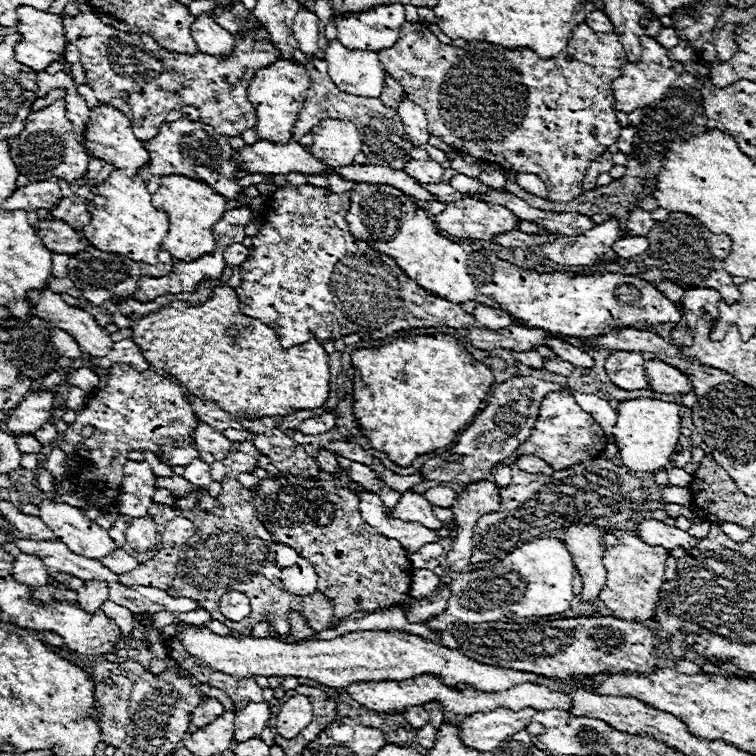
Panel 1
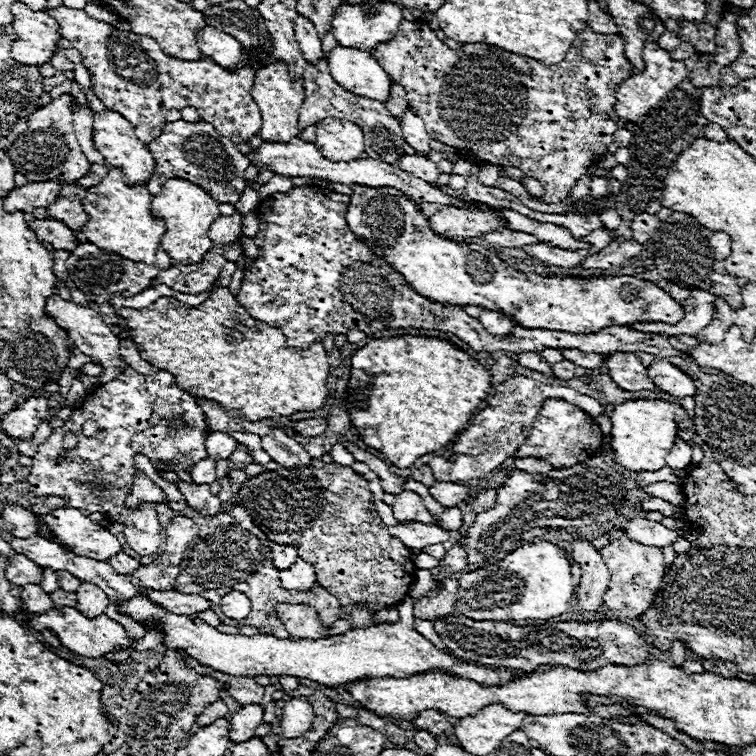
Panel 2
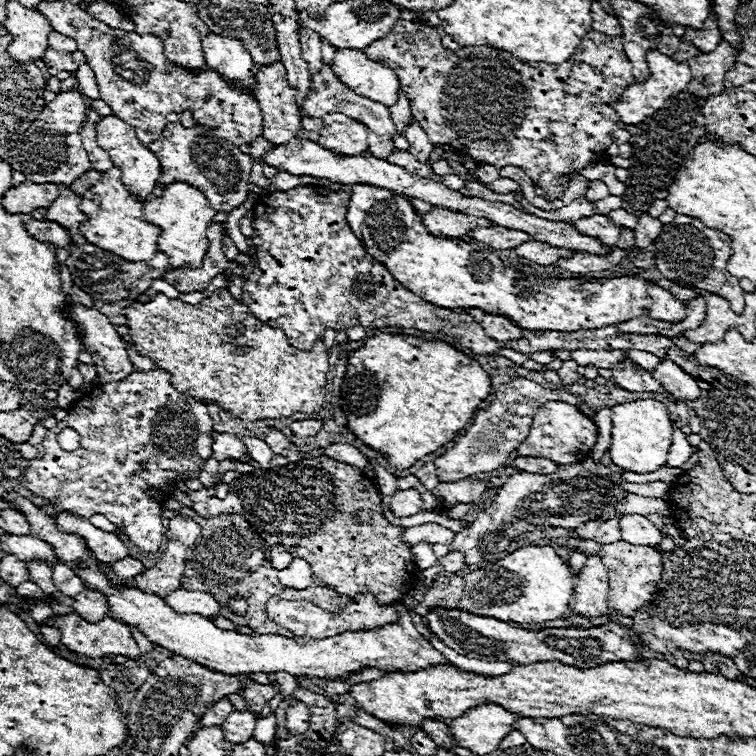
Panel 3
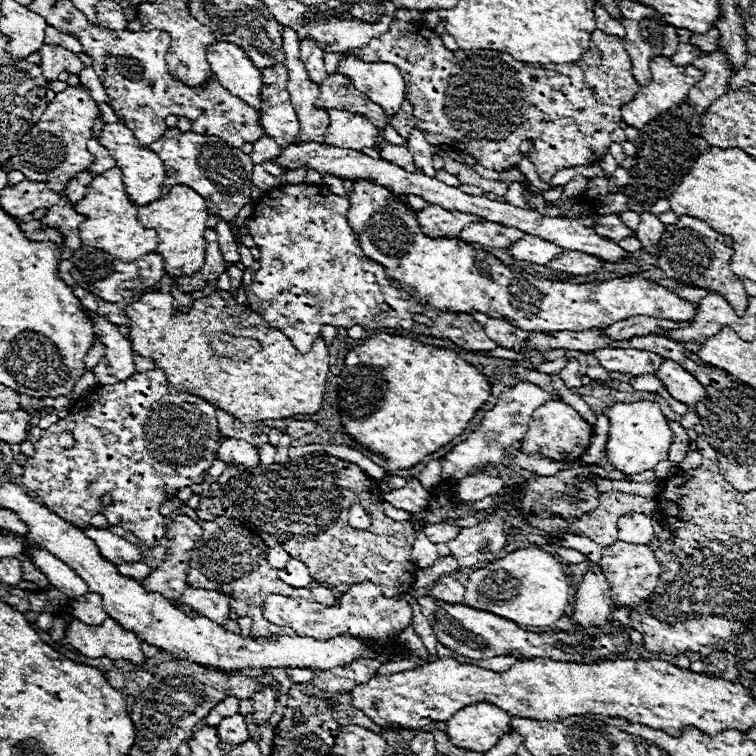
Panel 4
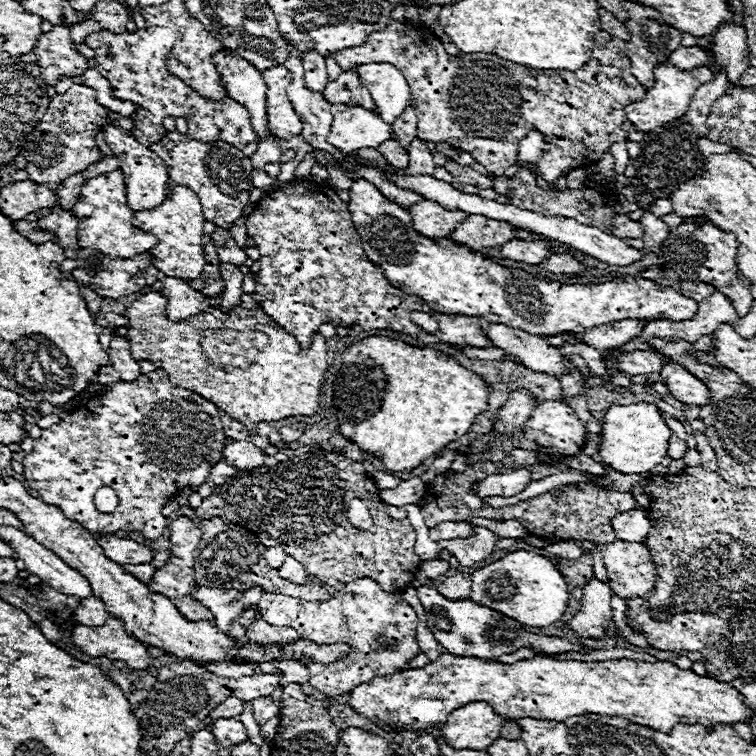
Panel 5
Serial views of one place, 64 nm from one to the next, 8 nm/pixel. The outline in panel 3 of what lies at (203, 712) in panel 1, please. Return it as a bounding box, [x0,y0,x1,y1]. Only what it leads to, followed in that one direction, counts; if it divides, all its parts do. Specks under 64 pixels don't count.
[200,698,232,726]

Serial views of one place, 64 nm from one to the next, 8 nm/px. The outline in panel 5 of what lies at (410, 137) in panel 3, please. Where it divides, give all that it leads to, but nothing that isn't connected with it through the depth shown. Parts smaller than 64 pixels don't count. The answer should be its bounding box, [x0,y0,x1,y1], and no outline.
[404,138,434,174]

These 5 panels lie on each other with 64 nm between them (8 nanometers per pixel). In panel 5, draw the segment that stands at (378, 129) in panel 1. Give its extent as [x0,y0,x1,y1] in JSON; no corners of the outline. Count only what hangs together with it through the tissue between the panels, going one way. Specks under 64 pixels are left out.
[322,72,376,110]

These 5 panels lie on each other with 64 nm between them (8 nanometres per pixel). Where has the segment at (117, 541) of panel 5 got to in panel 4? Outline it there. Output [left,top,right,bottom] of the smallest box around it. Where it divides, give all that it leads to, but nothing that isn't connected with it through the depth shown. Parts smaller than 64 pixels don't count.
[80,526,142,564]

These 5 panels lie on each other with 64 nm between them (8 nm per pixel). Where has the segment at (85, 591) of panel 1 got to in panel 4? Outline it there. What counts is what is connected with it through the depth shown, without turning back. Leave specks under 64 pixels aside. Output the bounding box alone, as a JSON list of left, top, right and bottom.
[72,592,108,626]

